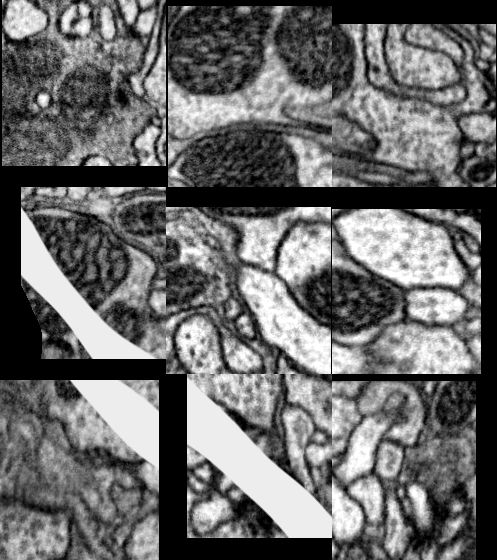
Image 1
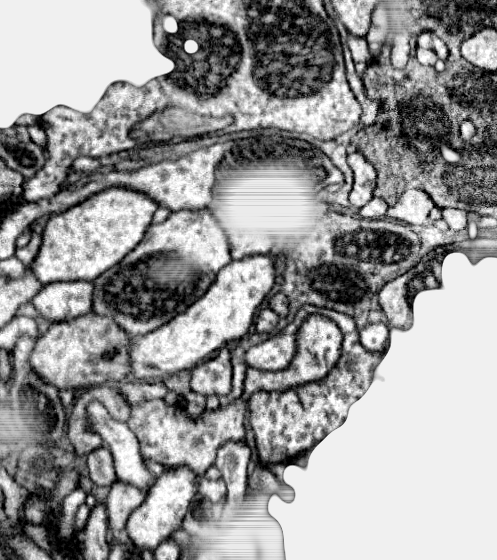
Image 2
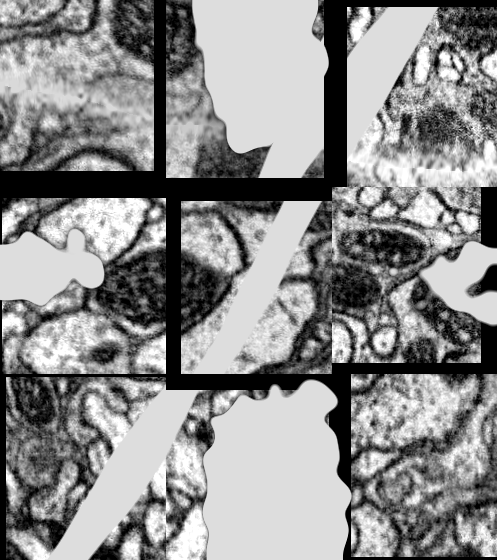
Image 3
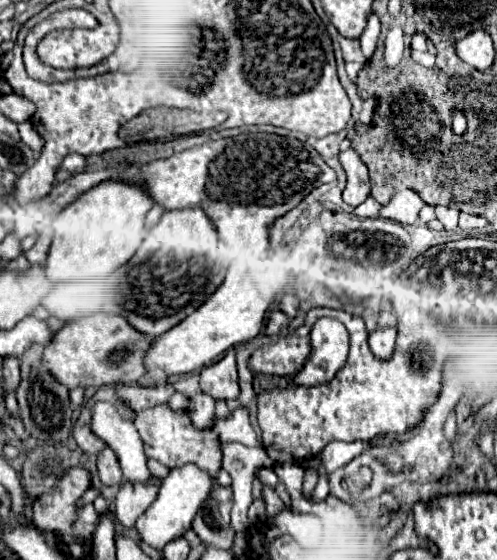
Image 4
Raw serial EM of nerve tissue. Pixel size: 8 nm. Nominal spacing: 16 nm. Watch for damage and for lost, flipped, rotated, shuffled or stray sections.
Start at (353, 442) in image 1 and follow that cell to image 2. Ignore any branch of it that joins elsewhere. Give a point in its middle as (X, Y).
(130, 465)

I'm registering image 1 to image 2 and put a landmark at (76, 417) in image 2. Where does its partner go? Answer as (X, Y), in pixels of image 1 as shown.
(417, 407)

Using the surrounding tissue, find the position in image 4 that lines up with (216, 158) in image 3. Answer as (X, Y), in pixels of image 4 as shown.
(222, 179)

